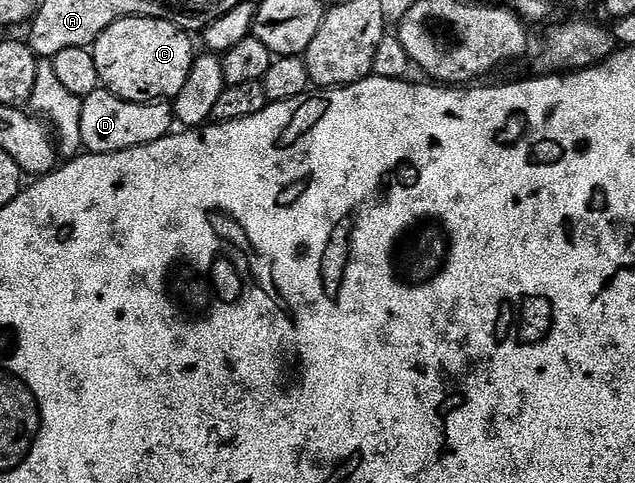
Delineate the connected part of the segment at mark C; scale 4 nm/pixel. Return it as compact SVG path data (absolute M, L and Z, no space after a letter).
M122 18L113 23L93 43L93 53L100 83L118 98L126 102L158 102L160 100L174 100L185 88L189 80L191 65L195 63L196 51L191 51L188 31L171 22L160 18Z

